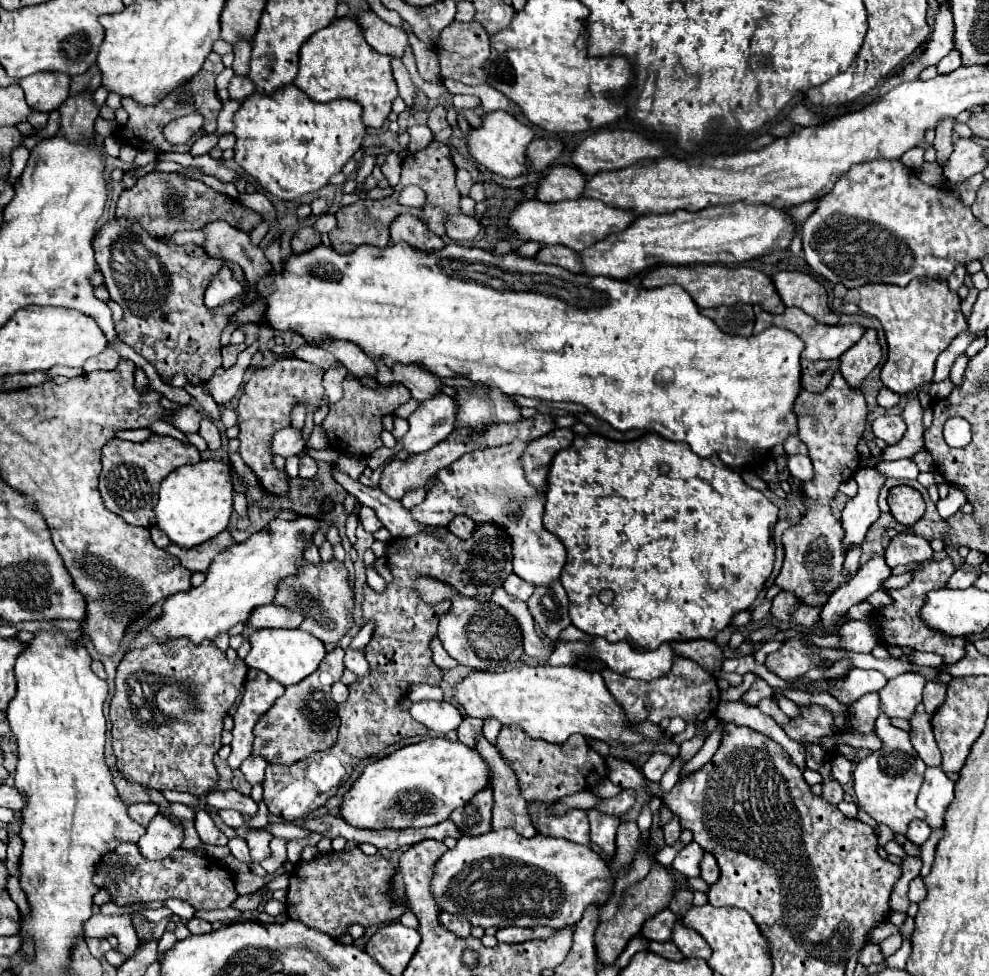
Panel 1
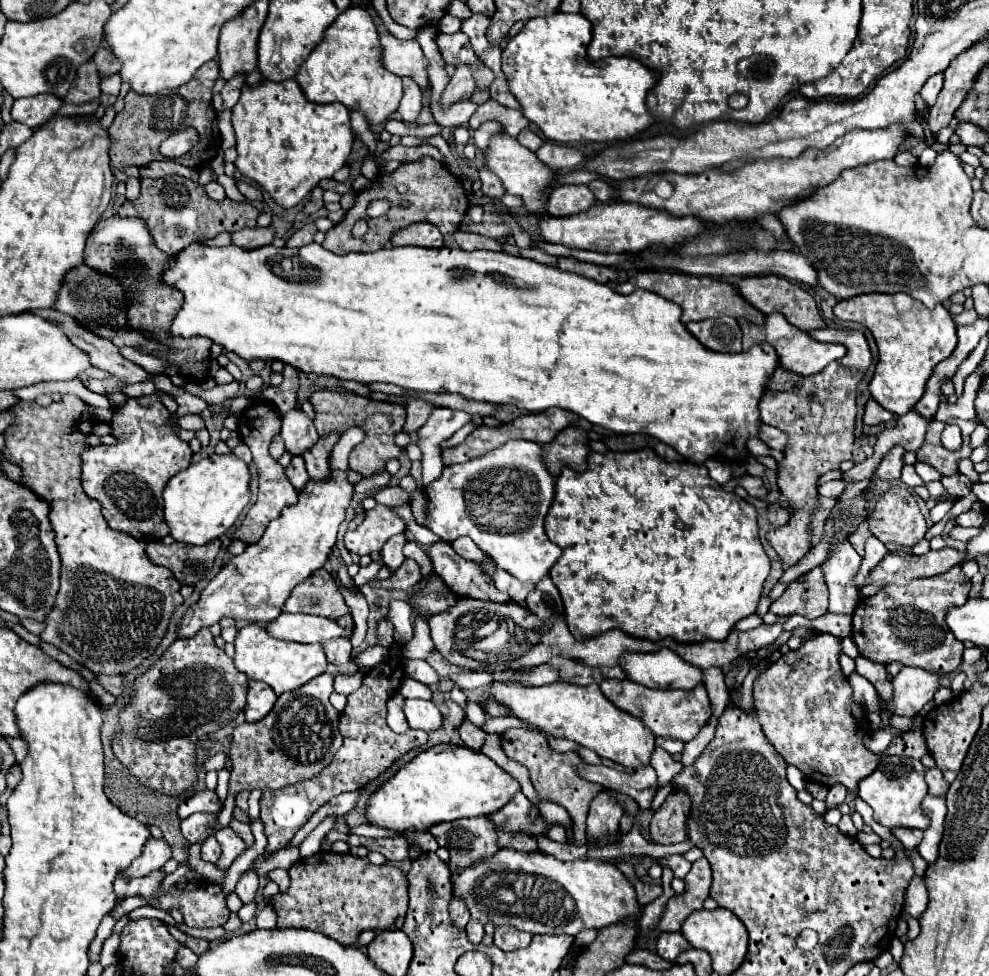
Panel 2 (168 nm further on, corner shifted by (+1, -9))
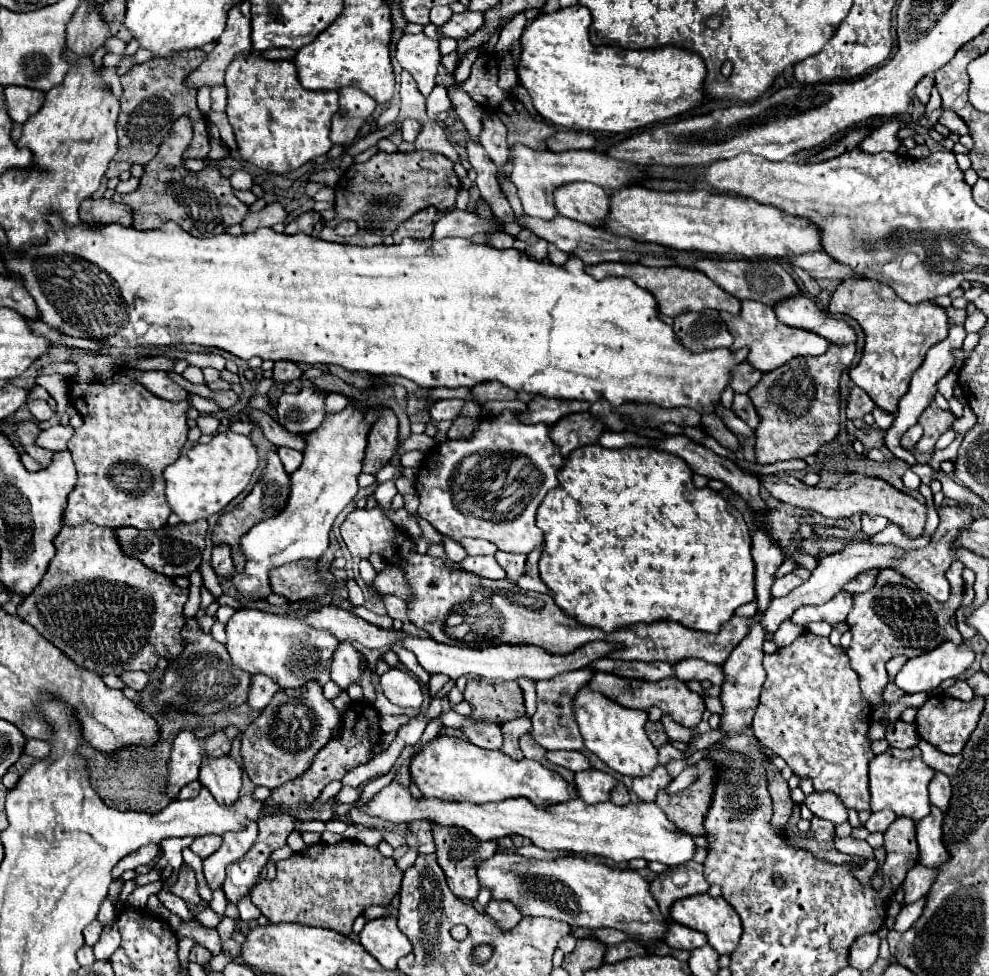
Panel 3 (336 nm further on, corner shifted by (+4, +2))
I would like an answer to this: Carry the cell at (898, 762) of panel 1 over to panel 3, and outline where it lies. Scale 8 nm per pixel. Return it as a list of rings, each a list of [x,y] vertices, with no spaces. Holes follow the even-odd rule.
[[[888,747],[888,751],[876,755],[870,761],[870,809],[882,811],[892,809],[898,817],[912,817],[912,821],[920,821],[930,813],[930,801],[928,801],[928,783],[934,777],[934,769],[928,767],[918,747],[910,749],[894,749]]]

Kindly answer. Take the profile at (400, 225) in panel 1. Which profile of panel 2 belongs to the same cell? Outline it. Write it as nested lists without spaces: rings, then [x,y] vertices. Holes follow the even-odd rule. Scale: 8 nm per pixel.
[[[427,222],[409,224],[391,238],[393,246],[425,246],[425,248],[443,248],[441,232]]]

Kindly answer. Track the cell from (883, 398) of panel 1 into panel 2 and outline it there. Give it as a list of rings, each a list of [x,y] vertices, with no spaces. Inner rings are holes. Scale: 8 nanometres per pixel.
[[[869,400],[865,404],[865,414],[863,414],[863,424],[875,426],[875,424],[885,424],[893,420],[893,414],[887,412],[883,406],[879,406],[875,400]]]

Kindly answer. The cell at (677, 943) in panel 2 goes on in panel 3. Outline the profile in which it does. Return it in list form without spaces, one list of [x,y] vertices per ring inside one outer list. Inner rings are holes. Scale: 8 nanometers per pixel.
[[[672,921],[670,927],[668,927],[668,931],[666,931],[666,935],[664,935],[664,943],[668,947],[672,947],[672,949],[692,951],[692,949],[696,949],[696,947],[700,947],[700,945],[706,943],[706,935]]]

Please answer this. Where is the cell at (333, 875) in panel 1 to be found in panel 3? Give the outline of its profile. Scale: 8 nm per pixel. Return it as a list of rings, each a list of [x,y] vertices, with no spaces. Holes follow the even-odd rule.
[[[342,839],[336,845],[328,845],[324,841],[310,845],[304,851],[294,853],[286,861],[278,861],[276,871],[278,875],[274,881],[262,881],[254,885],[250,891],[252,903],[262,911],[262,915],[268,917],[270,923],[304,923],[312,927],[332,929],[342,935],[352,933],[354,919],[362,915],[366,907],[372,905],[390,907],[394,895],[400,893],[402,881],[402,871],[398,869],[392,857],[382,857],[376,847],[366,847],[354,839]]]

